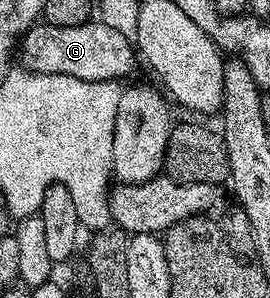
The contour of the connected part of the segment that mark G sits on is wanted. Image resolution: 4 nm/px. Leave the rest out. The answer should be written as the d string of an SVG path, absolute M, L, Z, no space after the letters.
M91 19L84 22L80 27L56 27L55 25L48 25L45 23L36 23L29 31L26 36L21 38L20 41L20 53L22 49L22 57L26 62L24 62L25 68L32 73L59 73L60 75L68 75L69 77L75 77L81 81L118 81L126 77L134 69L134 59L136 60L136 49L132 44L131 38L120 35L120 31L116 31L116 27L108 27L104 24L101 19Z

